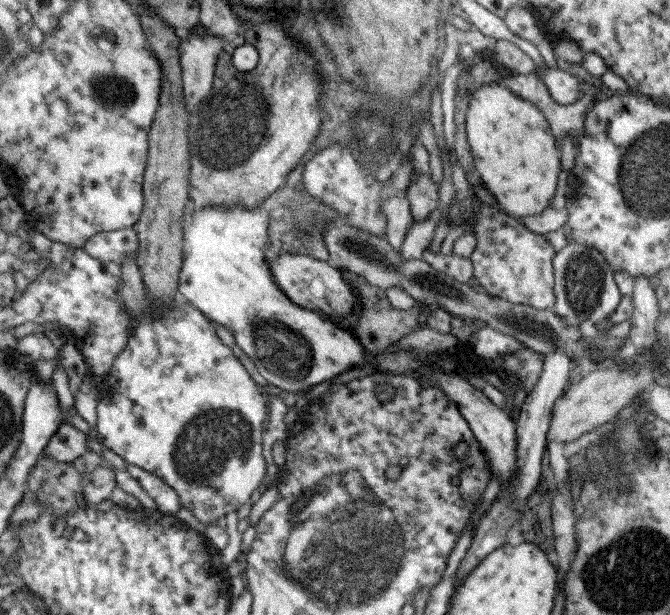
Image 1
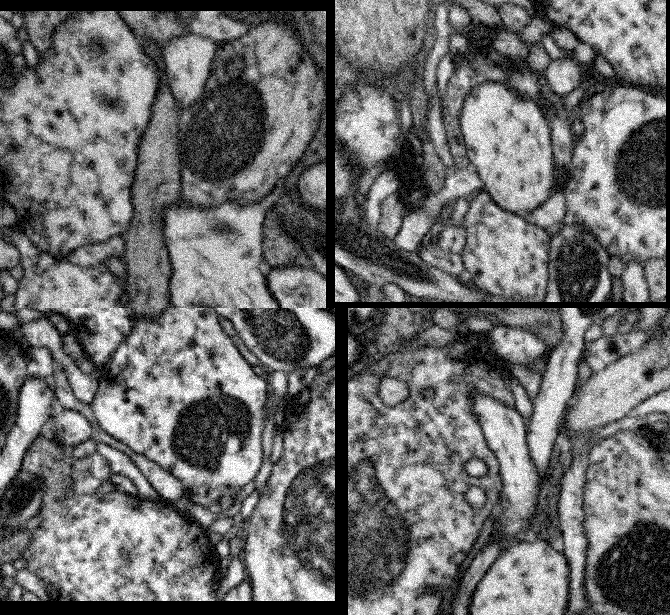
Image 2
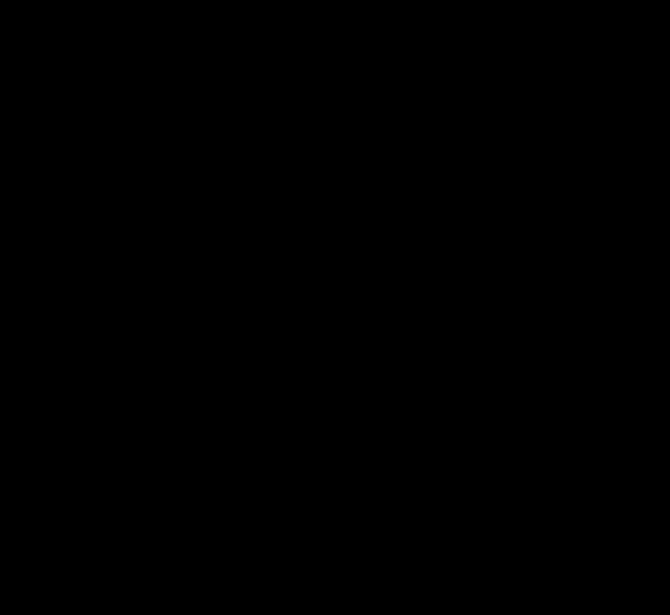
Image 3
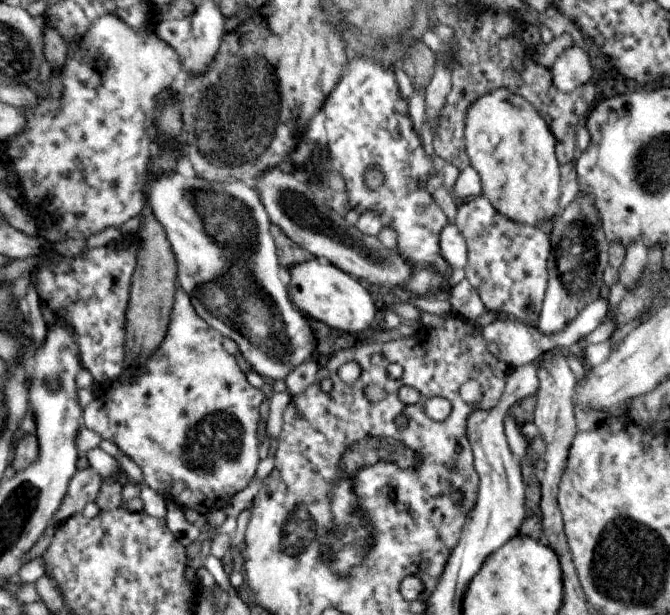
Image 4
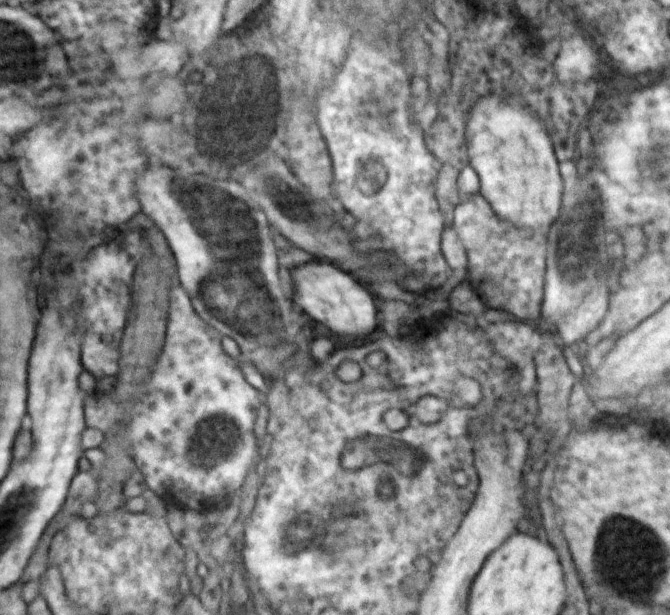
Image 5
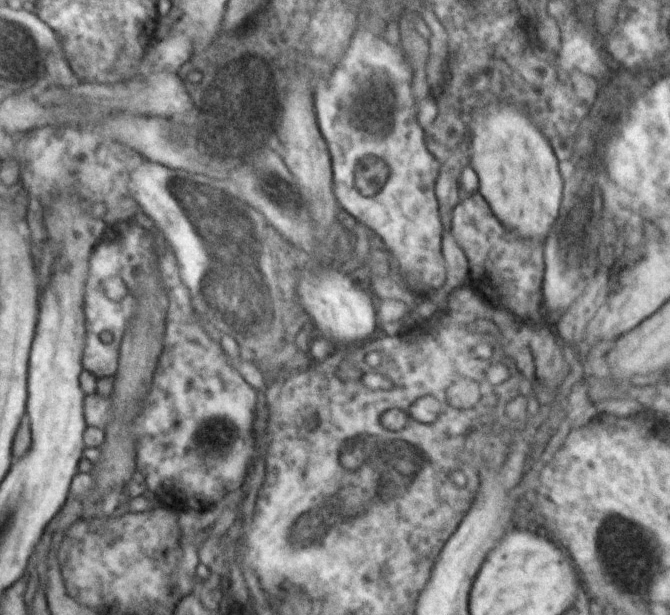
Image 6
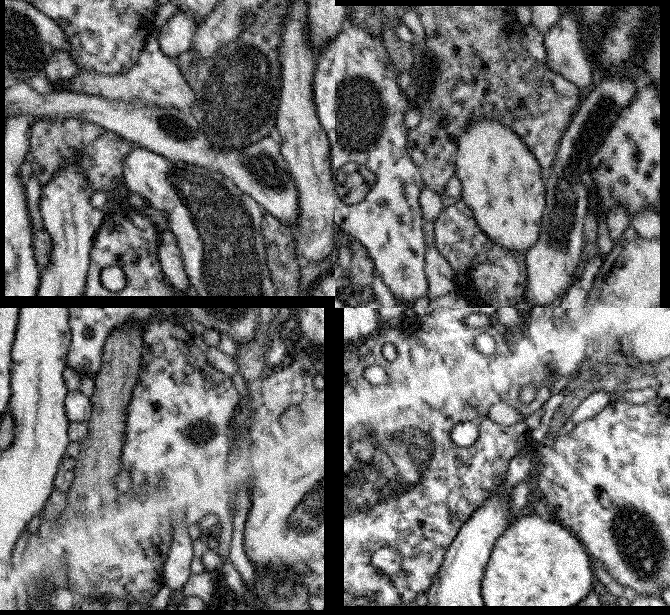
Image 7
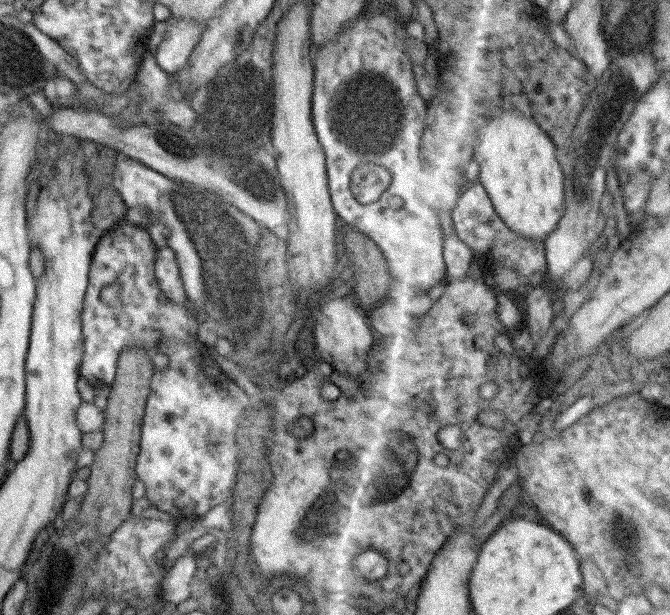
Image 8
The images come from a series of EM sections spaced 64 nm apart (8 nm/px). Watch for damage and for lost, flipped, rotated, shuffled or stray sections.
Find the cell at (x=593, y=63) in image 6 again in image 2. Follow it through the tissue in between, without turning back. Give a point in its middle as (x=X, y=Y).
(x=564, y=76)

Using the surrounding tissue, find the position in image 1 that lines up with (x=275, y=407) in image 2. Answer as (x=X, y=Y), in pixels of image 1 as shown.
(x=275, y=421)

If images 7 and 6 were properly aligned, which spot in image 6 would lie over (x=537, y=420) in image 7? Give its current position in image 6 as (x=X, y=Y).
(x=524, y=431)

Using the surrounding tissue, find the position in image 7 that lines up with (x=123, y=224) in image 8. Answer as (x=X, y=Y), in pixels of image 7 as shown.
(x=125, y=207)

